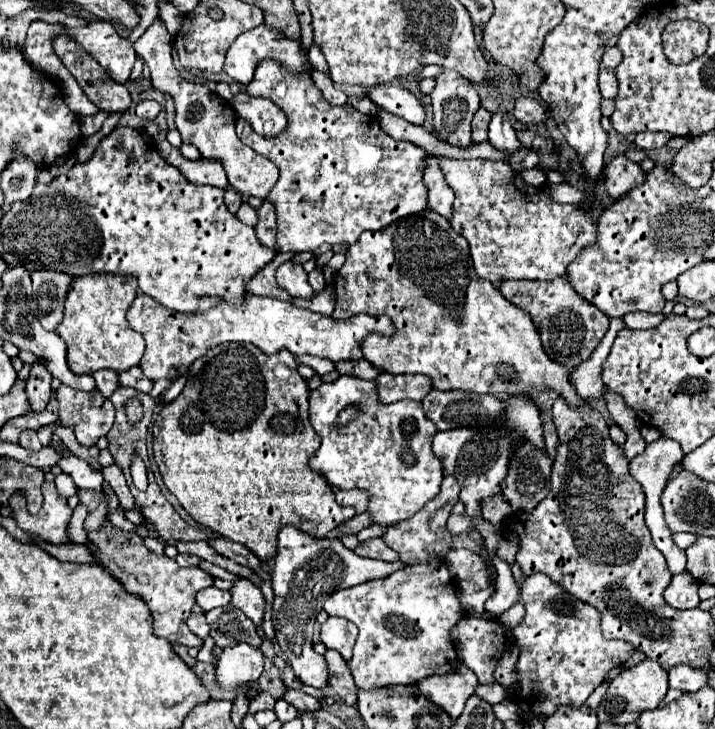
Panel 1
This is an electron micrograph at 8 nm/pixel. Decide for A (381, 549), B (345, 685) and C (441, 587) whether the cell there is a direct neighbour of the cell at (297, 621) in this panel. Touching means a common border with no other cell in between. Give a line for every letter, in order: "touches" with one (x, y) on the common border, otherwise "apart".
A: touches (373, 558)
B: touches (327, 669)
C: touches (360, 583)

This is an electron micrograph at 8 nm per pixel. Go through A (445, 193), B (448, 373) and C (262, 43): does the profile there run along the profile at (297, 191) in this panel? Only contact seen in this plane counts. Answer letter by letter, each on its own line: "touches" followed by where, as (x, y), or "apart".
A: touches (425, 183)
B: touches (386, 226)
C: touches (281, 68)

